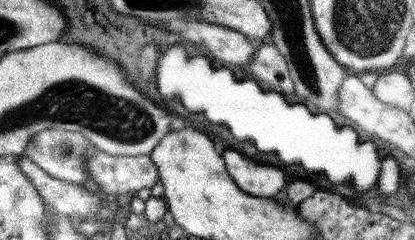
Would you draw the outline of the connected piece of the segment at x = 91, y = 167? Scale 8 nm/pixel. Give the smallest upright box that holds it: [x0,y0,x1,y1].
[86,147,158,194]

